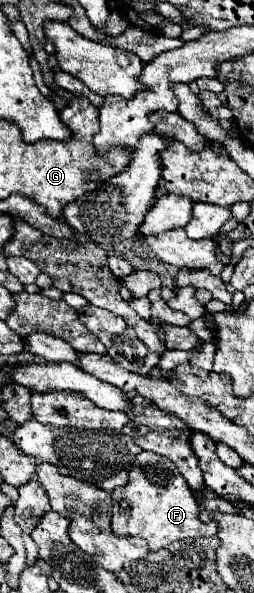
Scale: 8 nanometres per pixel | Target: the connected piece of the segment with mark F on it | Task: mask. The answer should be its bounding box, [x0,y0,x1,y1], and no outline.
[111,451,217,551]

